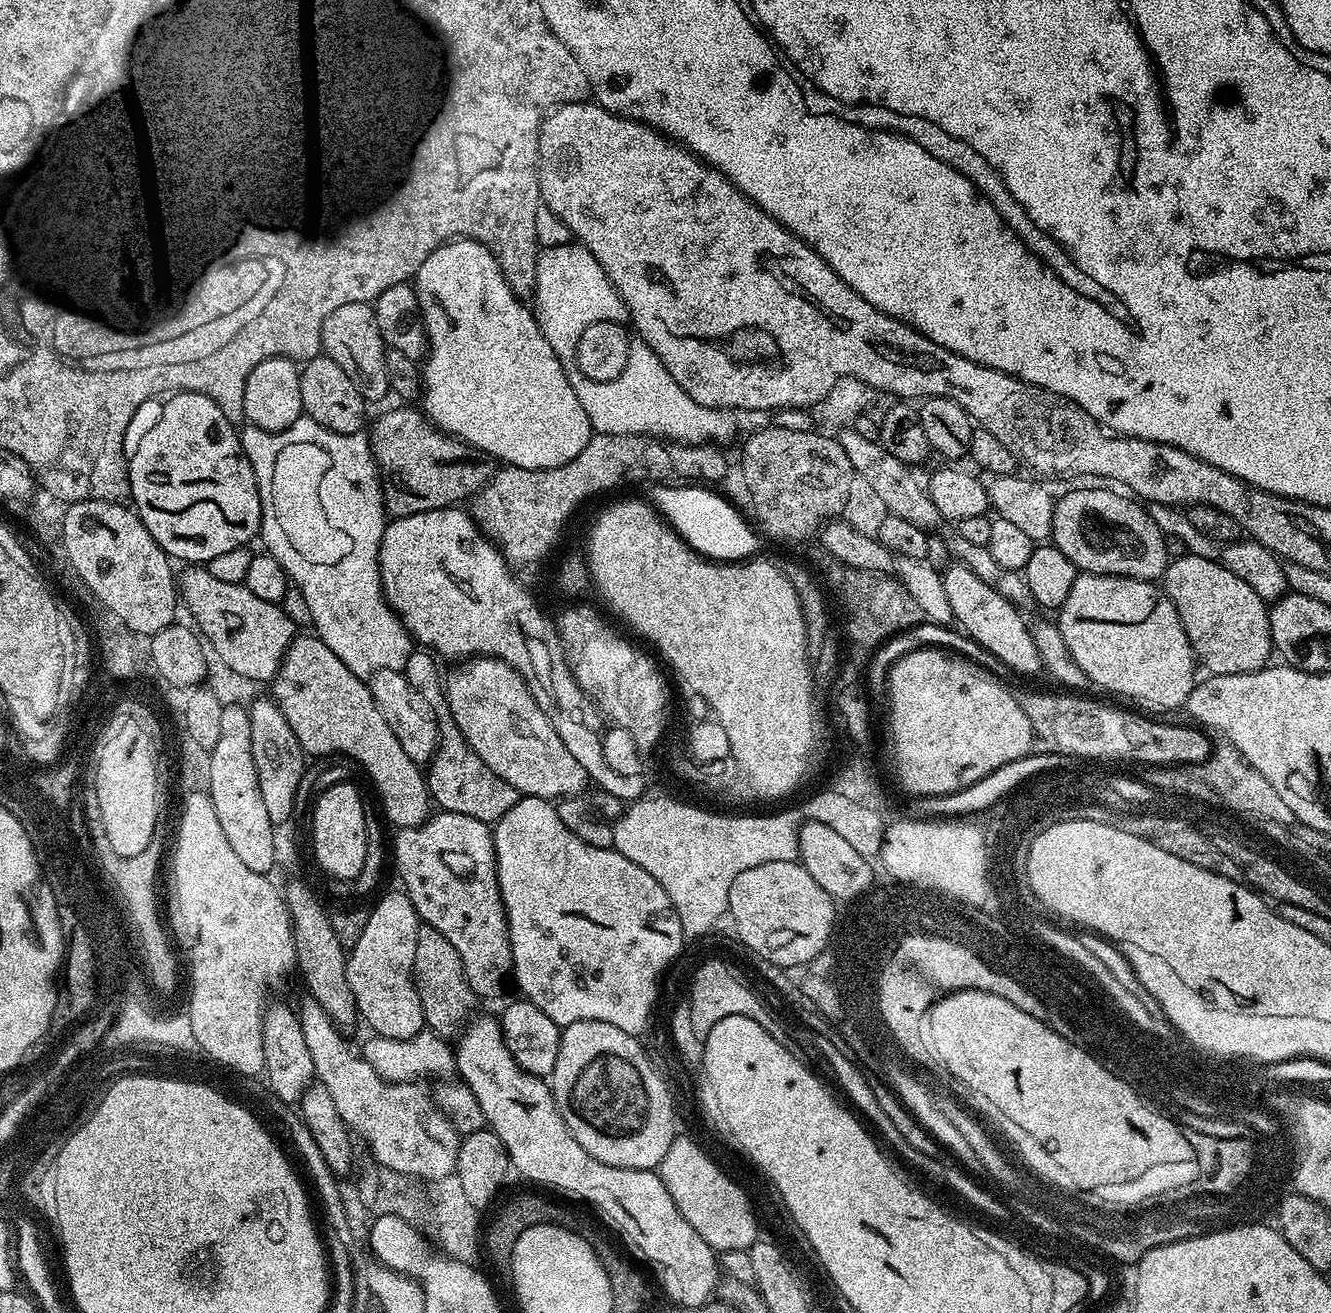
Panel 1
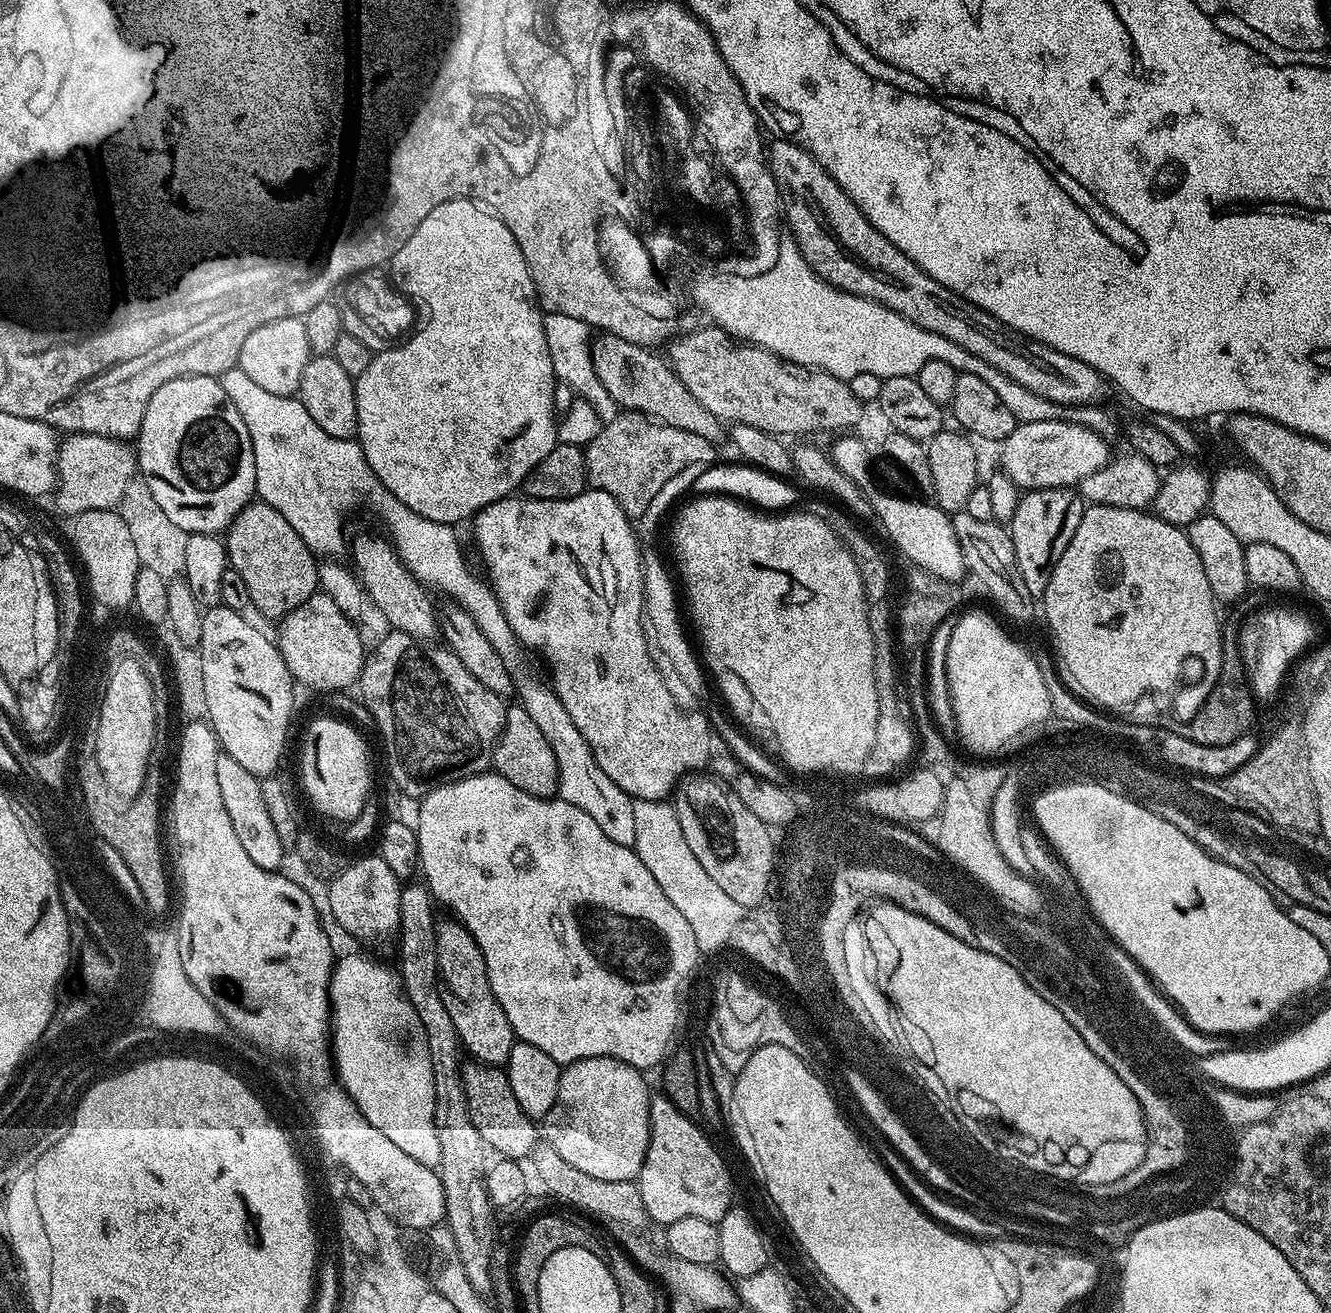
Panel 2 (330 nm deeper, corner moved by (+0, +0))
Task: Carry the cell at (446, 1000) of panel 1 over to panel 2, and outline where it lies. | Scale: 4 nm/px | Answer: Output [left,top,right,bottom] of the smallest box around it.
[460,1062,538,1161]

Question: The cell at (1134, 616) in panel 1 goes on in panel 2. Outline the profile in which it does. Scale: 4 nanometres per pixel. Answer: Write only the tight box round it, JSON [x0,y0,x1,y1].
[1042,504,1223,721]

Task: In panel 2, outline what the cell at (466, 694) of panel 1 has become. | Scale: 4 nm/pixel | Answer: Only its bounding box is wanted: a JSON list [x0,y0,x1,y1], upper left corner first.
[351,536,441,642]

